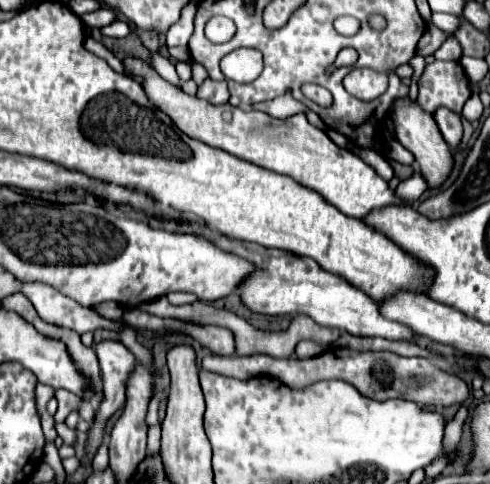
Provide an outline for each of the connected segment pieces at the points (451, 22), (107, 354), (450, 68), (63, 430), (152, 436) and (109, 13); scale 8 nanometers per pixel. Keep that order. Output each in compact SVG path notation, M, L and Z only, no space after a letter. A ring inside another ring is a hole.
M432 13L432 23L448 33L454 33L456 27L458 27L458 17L452 17L452 15L444 15L444 13Z
M100 341L96 345L96 353L100 359L100 377L104 383L104 399L98 405L96 421L90 429L88 447L86 453L92 457L102 443L104 435L104 423L106 419L126 401L126 383L132 375L132 369L136 369L138 361L136 357L120 343L120 341Z
M434 61L418 79L418 103L426 113L434 115L438 107L460 113L468 97L470 79L458 61Z
M55 423L55 429L57 434L60 435L60 439L64 441L64 445L70 445L70 447L76 445L76 431L68 429L64 423Z
M154 425L148 429L148 453L156 455L158 449L160 449L160 429L158 425Z
M102 7L102 9L94 11L94 13L86 13L86 15L82 15L80 19L82 19L82 23L84 23L86 27L102 29L102 27L106 27L106 25L110 25L110 23L116 21L116 13L114 13L110 7Z

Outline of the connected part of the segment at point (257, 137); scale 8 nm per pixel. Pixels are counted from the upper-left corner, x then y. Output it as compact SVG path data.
M128 55L122 59L122 65L128 75L142 77L142 87L146 97L156 103L156 107L174 121L174 125L192 139L198 139L210 147L224 149L244 161L256 163L264 169L276 171L280 175L292 177L296 183L320 193L330 205L348 217L362 219L374 209L386 205L402 205L394 191L382 177L376 177L376 171L366 165L358 155L340 149L330 141L330 137L308 123L304 113L292 115L288 119L274 119L260 111L244 111L240 107L212 105L198 97L186 95L180 87L164 81L146 61Z

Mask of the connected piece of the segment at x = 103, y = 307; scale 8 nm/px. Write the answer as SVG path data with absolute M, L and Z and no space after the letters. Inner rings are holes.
M112 301L100 303L100 305L96 305L94 309L96 309L100 315L108 317L108 319L120 319L120 317L122 317L122 307L118 307L118 305L112 303Z

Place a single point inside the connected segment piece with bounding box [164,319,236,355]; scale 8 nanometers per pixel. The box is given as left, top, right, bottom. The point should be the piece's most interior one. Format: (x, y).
(217, 339)

